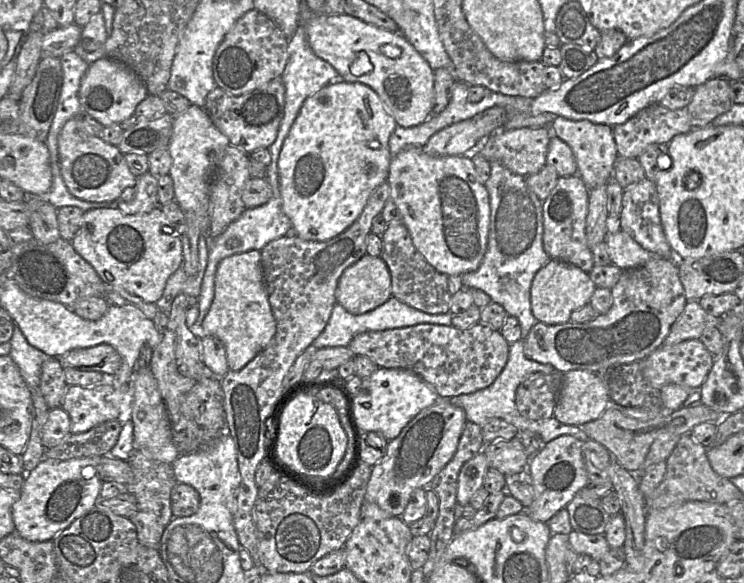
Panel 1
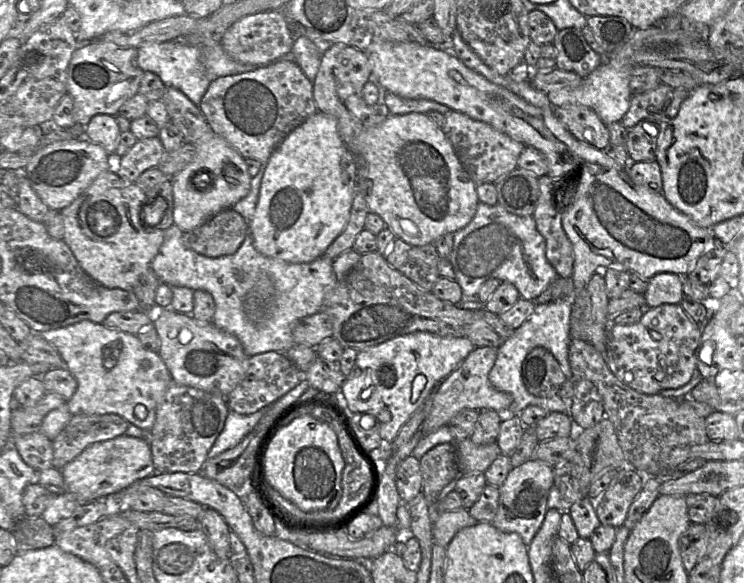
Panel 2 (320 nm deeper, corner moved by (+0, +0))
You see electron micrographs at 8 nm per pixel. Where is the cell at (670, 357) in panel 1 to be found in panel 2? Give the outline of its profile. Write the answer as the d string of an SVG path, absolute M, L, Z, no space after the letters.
M662 304L646 308L639 322L631 325L610 324L605 358L611 372L635 391L660 394L665 389L686 385L697 369L697 349L702 326L693 321L681 304Z

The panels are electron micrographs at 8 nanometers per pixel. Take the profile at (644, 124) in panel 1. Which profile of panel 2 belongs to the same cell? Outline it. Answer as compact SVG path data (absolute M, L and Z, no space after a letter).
M661 83L655 89L644 93L634 94L631 98L630 108L620 121L626 128L631 129L642 120L652 121L652 123L662 125L664 111L671 103L674 88Z

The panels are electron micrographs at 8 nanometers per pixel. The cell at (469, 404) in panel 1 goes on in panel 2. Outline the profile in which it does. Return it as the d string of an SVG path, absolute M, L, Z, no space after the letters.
M563 297L550 302L536 302L533 313L498 348L497 358L489 372L488 379L496 390L511 394L513 400L508 409L508 414L520 414L527 406L536 405L549 413L561 412L571 417L573 398L562 399L559 395L552 397L534 396L526 390L521 379L521 373L527 355L536 347L542 347L556 358L567 379L573 378L568 356L569 344L572 339L570 335L572 305L573 301L570 297Z

